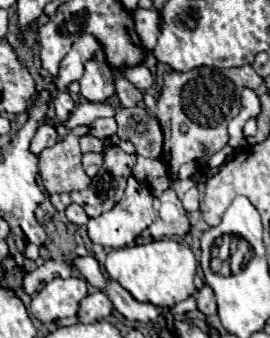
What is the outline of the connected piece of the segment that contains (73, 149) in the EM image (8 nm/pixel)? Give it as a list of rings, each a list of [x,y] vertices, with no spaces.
[[[67,135],[39,155],[39,175],[47,193],[69,193],[89,187],[91,179],[81,167],[81,149],[75,135]]]

